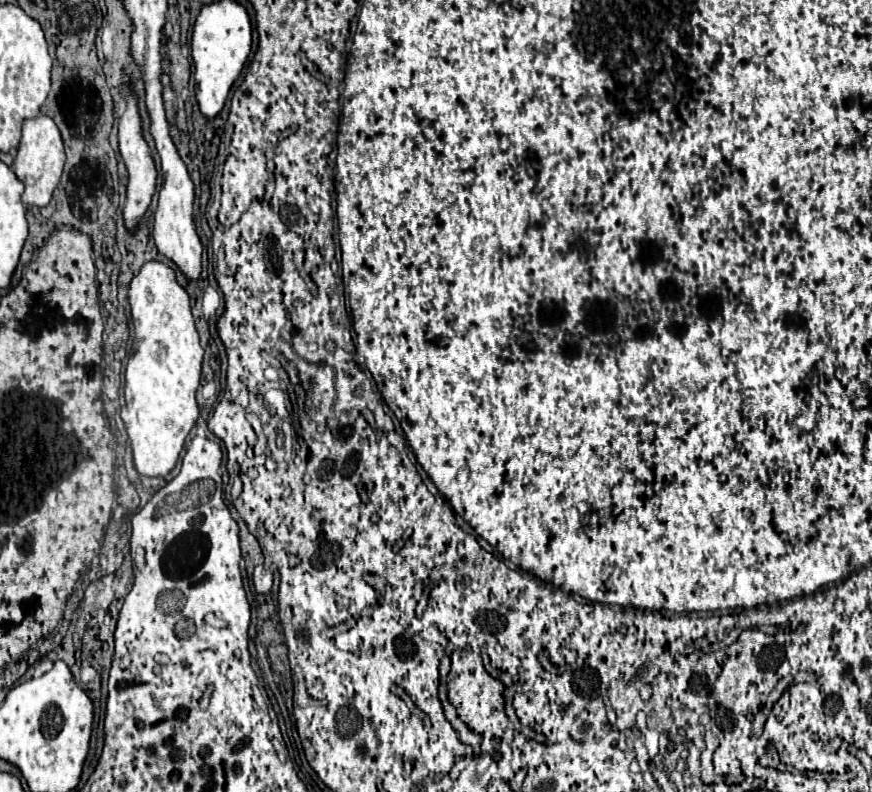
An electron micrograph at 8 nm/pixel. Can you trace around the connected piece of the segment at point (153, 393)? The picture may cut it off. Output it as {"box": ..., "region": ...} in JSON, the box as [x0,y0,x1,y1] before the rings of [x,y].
{"box":[121,261,203,477],"region":[[[159,261],[145,263],[139,275],[135,275],[133,281],[129,283],[129,303],[131,303],[135,339],[133,339],[133,351],[125,369],[125,407],[121,409],[121,419],[131,439],[137,473],[143,477],[165,477],[177,465],[185,439],[199,419],[195,393],[201,381],[203,347],[199,343],[195,319],[191,315],[189,295],[175,281],[175,273],[167,265]]]}

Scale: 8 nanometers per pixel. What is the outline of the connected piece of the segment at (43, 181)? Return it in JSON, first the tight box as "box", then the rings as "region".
{"box":[13,115,65,207],"region":[[[39,115],[39,117],[25,121],[23,139],[19,143],[19,153],[17,153],[15,163],[13,163],[15,175],[25,185],[25,191],[23,191],[23,197],[21,197],[23,203],[35,205],[35,207],[47,207],[55,187],[59,185],[63,165],[65,165],[65,151],[63,151],[59,129],[53,123],[53,119],[47,117],[47,115]]]}

